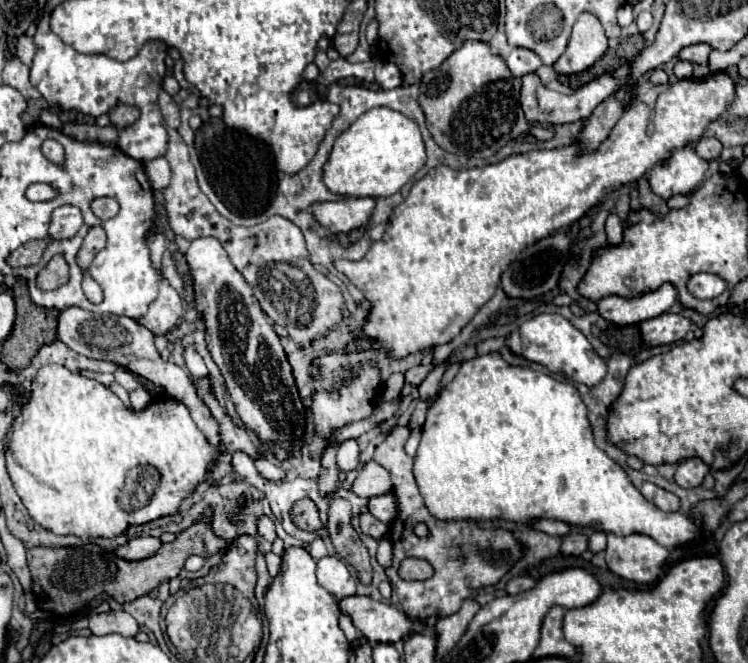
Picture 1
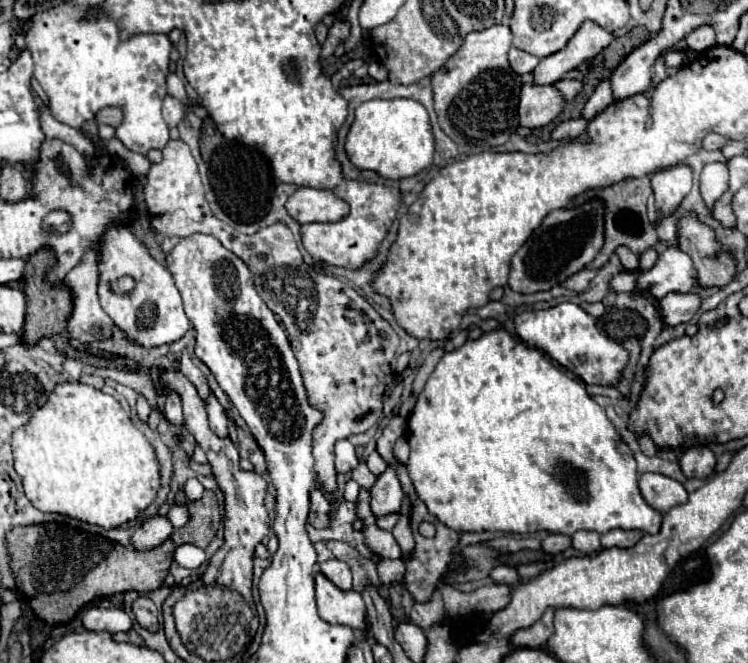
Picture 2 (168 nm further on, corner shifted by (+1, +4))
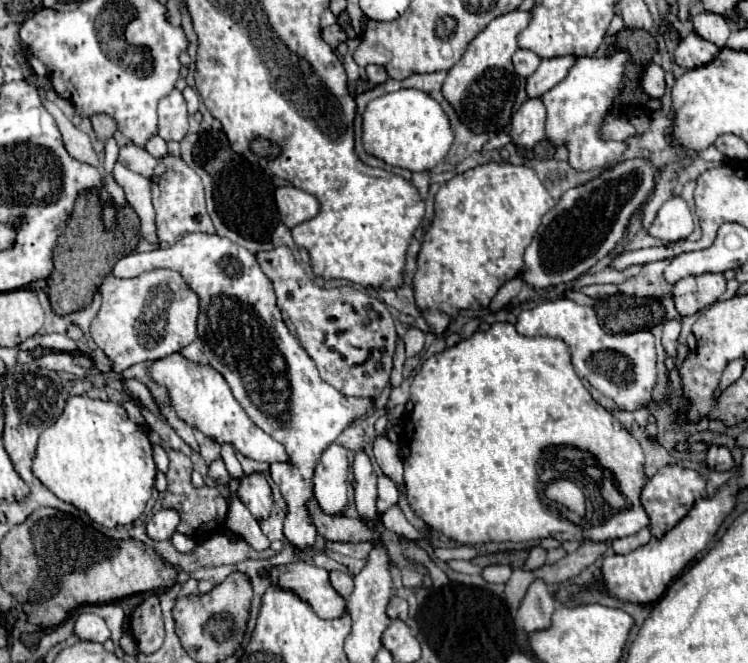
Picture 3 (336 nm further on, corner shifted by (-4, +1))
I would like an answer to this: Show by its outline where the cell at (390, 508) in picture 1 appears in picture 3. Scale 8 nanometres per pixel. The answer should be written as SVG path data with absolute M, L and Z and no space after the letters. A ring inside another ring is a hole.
M380 475L378 477L378 511L384 513L388 507L396 505L398 497L400 497L400 493L398 493L396 481L392 481L386 475Z

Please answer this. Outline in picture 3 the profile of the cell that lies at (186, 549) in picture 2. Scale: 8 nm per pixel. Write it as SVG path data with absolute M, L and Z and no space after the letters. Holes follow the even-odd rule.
M174 533L170 541L180 553L192 553L194 547L196 547L196 541L192 537L188 537L188 535L182 535L182 533Z

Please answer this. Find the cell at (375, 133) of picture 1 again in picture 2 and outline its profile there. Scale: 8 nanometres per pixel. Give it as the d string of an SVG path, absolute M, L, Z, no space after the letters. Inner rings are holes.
M409 98L367 100L355 110L355 122L351 124L345 152L355 166L375 170L383 178L401 180L419 174L431 166L435 154L435 138L425 106Z

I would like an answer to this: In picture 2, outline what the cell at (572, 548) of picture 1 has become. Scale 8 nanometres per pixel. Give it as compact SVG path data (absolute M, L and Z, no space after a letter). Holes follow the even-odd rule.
M547 534L543 540L541 540L541 548L547 552L547 554L561 554L565 552L567 548L571 546L571 540L563 534Z

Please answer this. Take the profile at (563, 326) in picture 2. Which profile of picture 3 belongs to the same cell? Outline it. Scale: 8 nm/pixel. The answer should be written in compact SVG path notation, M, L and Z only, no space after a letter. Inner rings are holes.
M570 299L542 303L518 315L516 331L524 337L556 337L570 347L572 367L580 379L586 379L606 397L614 399L616 409L634 411L652 401L652 387L656 383L656 351L654 335L650 331L636 331L628 335L606 333L596 319L592 307L576 305Z

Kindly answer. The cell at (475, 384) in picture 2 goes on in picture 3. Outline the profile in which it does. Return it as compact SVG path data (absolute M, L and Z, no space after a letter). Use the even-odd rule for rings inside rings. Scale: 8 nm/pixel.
M494 323L488 331L476 331L470 339L432 355L416 373L410 399L414 409L400 435L406 497L416 515L434 531L464 545L488 541L518 543L544 537L554 537L562 543L570 539L614 541L650 525L650 517L640 503L640 491L646 483L644 453L626 427L618 419L614 425L614 415L592 399L574 373L568 347L560 339L528 339L510 323ZM550 445L582 447L582 451L596 457L602 471L610 471L610 487L614 487L618 499L614 503L598 503L598 519L594 523L582 527L548 513L548 507L540 507L536 463L542 449Z

